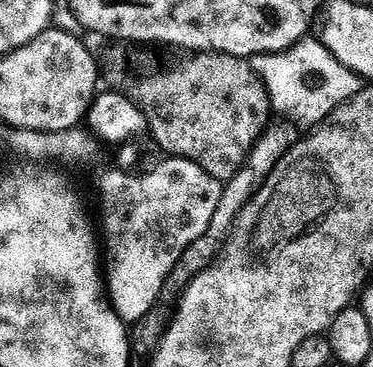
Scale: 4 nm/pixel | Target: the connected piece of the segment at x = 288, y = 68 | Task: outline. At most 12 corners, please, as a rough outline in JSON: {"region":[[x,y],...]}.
{"region":[[319,39],[254,58],[271,108],[318,126],[357,77]]}

